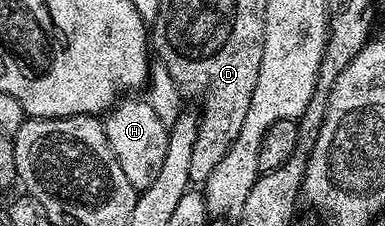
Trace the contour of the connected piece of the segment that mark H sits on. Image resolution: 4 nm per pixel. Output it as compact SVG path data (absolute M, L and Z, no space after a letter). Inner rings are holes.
M131 97L120 102L106 116L103 128L117 157L117 165L121 165L129 185L133 185L136 193L141 193L149 189L153 181L157 181L157 173L161 173L161 165L165 165L165 151L169 149L169 128L161 123L161 119L157 117L146 98L135 98L139 97Z

